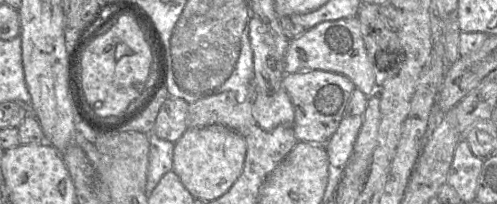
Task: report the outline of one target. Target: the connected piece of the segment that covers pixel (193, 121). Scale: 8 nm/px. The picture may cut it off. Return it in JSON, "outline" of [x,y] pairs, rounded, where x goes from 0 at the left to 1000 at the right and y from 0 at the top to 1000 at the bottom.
{"outline":[[[465,446],[447,451],[380,505],[378,627],[443,608],[485,667],[517,618],[507,559],[507,485],[481,500]]]}

